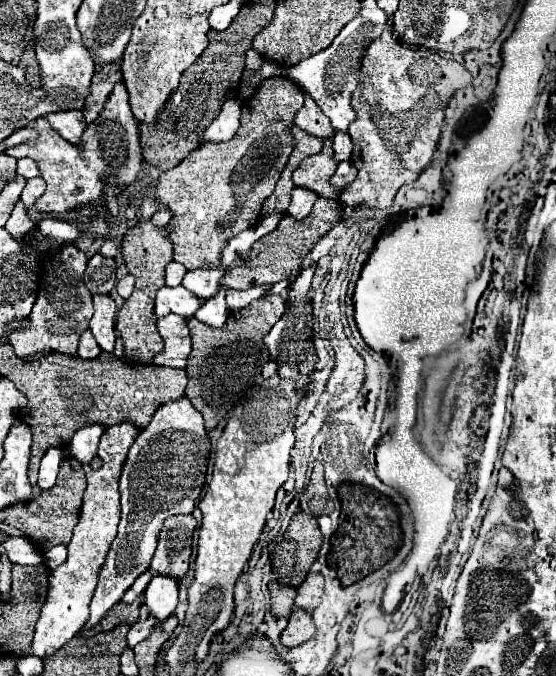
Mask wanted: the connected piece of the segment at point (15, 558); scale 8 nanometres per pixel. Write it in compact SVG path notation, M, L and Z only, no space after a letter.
M7 537L5 551L7 551L9 559L13 563L19 563L19 565L39 565L39 563L43 563L41 553L25 537Z

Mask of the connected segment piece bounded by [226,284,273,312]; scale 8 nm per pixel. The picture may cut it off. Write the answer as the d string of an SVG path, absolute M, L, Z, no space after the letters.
M267 284L261 287L253 287L246 291L235 291L228 289L226 293L226 302L229 311L236 311L246 307L256 299L259 299L263 294L270 290L273 285Z

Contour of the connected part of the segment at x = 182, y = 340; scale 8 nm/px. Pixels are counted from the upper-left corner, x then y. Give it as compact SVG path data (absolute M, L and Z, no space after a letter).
M165 315L157 323L159 335L163 337L165 349L155 357L155 365L185 369L187 357L191 353L191 335L187 327L187 319L181 315Z

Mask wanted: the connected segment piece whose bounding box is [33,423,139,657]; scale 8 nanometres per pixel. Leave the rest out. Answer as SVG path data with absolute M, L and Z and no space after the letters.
M119 423L119 425L107 427L105 433L101 435L99 449L97 449L97 457L103 461L101 467L99 469L93 469L91 465L83 467L87 473L87 489L81 505L81 517L75 525L73 539L67 547L69 549L67 561L61 567L57 567L49 577L49 593L35 629L33 653L39 657L51 655L51 651L57 651L59 647L63 647L71 637L75 637L81 631L81 627L89 619L89 603L99 581L99 571L105 565L105 557L117 535L121 518L119 492L121 467L137 433L139 429L133 423Z

